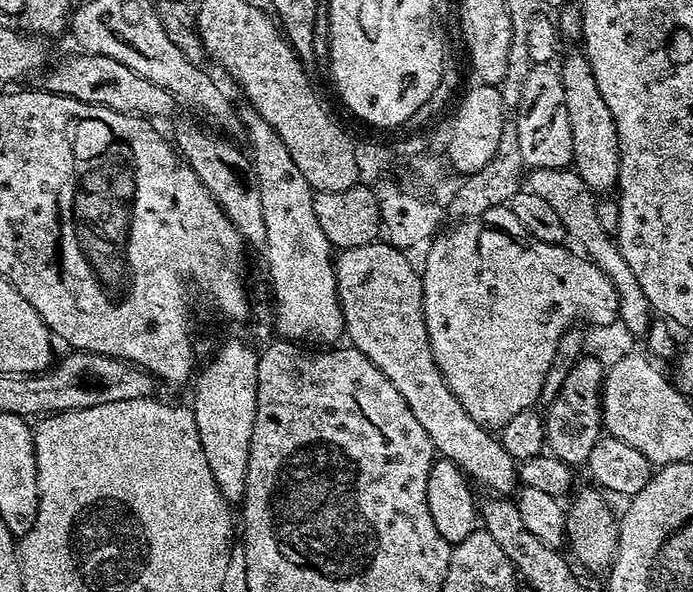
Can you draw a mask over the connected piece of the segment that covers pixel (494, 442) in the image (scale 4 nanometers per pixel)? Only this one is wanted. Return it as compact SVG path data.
M373 242L345 248L335 257L336 285L347 343L366 354L394 382L398 394L406 398L406 406L410 406L422 430L430 434L433 449L443 459L457 464L469 481L489 488L492 491L489 493L515 493L518 462L506 454L499 438L462 410L462 402L454 398L450 386L446 386L446 378L442 378L442 370L438 370L438 362L434 362L426 334L421 273L417 265L415 268L408 261L408 256L407 251L392 244Z

